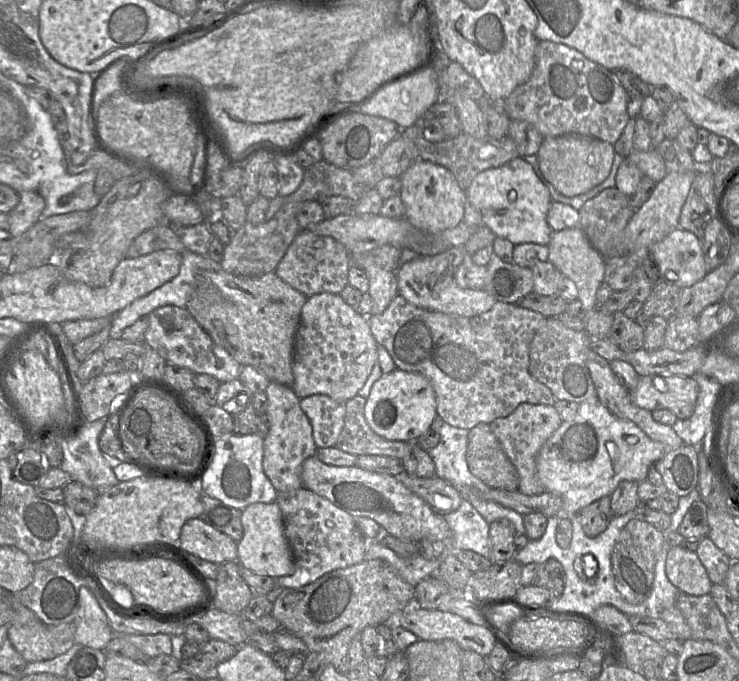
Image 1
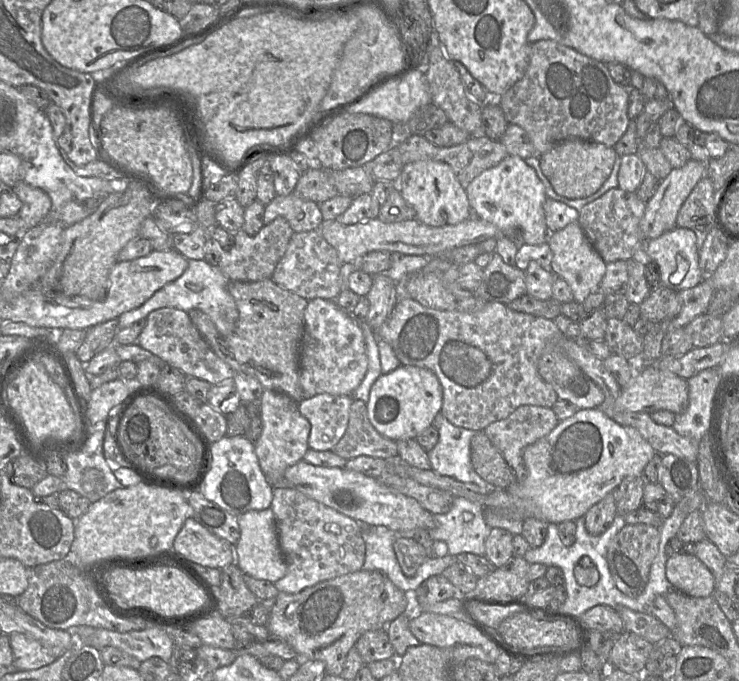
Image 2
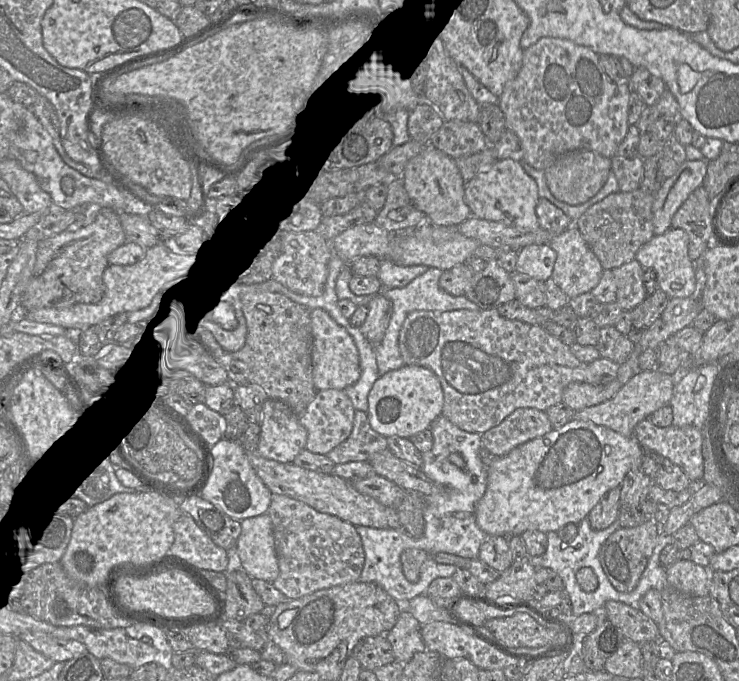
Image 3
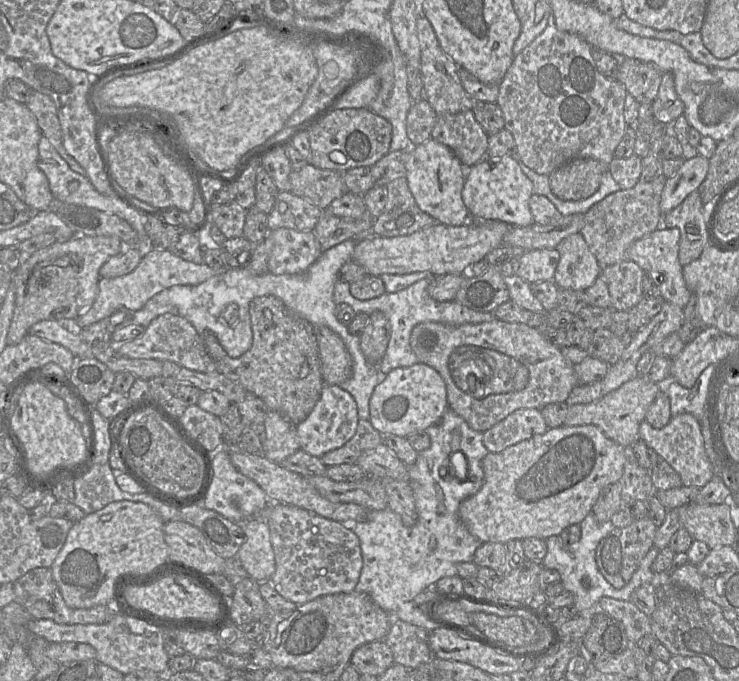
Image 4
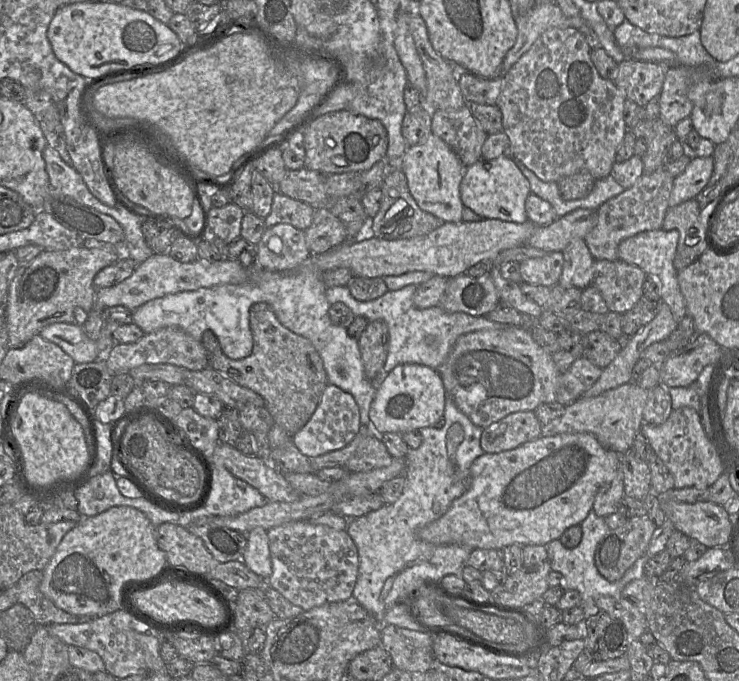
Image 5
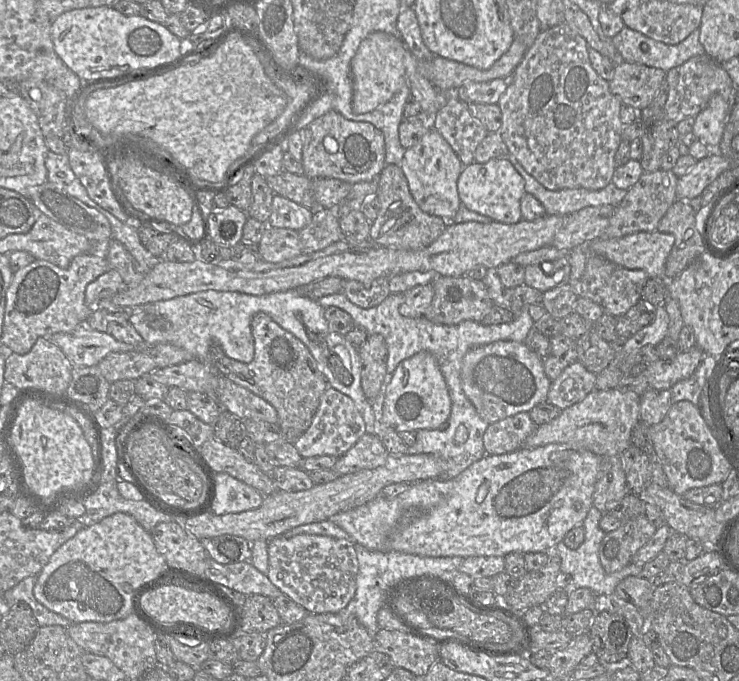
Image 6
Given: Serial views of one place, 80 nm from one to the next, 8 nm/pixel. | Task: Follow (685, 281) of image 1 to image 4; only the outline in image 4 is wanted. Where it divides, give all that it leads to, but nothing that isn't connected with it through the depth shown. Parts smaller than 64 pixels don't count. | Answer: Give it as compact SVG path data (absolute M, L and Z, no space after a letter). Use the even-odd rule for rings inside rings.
M662 225L655 231L635 241L627 250L627 259L635 262L645 273L657 282L658 294L663 301L684 308L691 296L684 277L683 266L679 262L680 230L665 228Z

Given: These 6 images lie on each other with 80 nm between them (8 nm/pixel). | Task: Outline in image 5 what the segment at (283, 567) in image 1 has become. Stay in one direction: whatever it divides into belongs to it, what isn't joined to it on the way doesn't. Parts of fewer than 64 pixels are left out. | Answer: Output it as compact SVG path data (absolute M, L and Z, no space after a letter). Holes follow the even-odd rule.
M256 527L247 533L247 546L243 562L254 573L268 579L272 574L268 530Z

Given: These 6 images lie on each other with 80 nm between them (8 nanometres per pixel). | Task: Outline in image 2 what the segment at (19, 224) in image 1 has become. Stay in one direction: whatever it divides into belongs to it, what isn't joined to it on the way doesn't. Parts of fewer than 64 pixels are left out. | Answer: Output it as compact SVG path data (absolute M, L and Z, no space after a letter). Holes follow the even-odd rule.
M18 182L13 190L22 202L17 216L23 221L23 231L49 218L52 203L46 192L25 182Z

